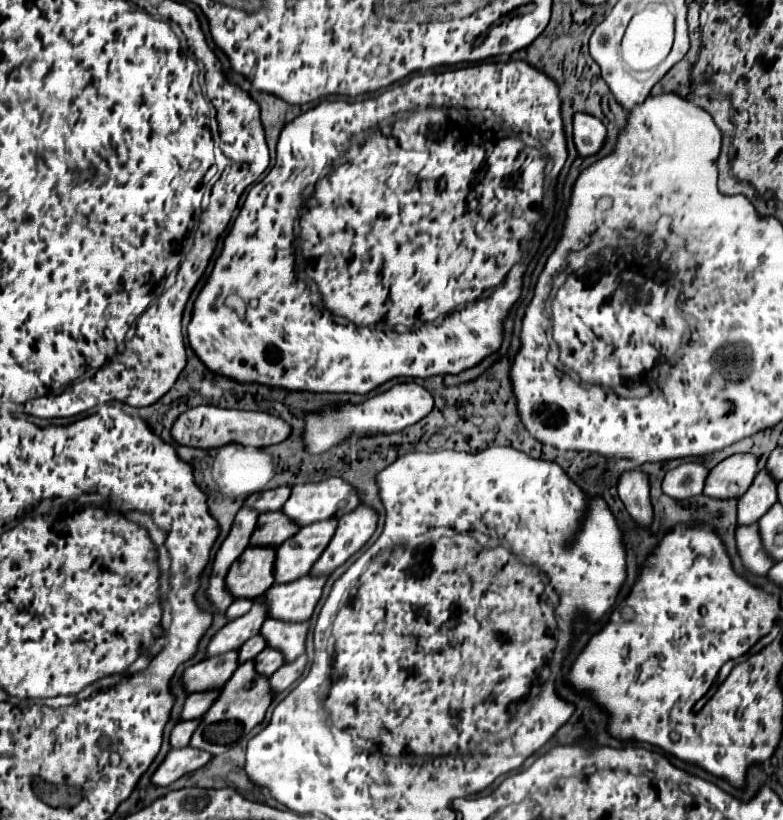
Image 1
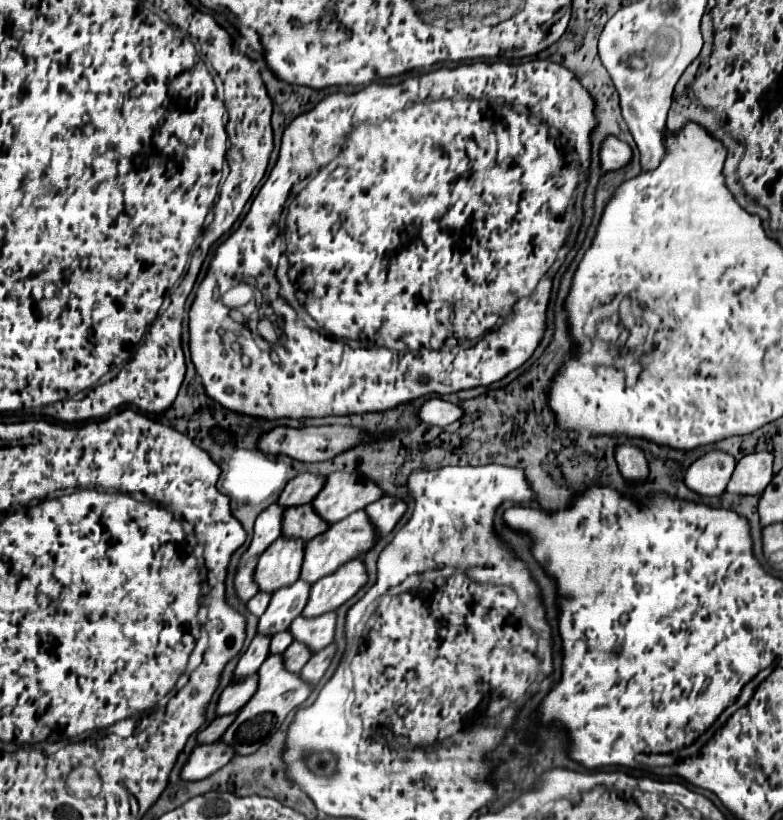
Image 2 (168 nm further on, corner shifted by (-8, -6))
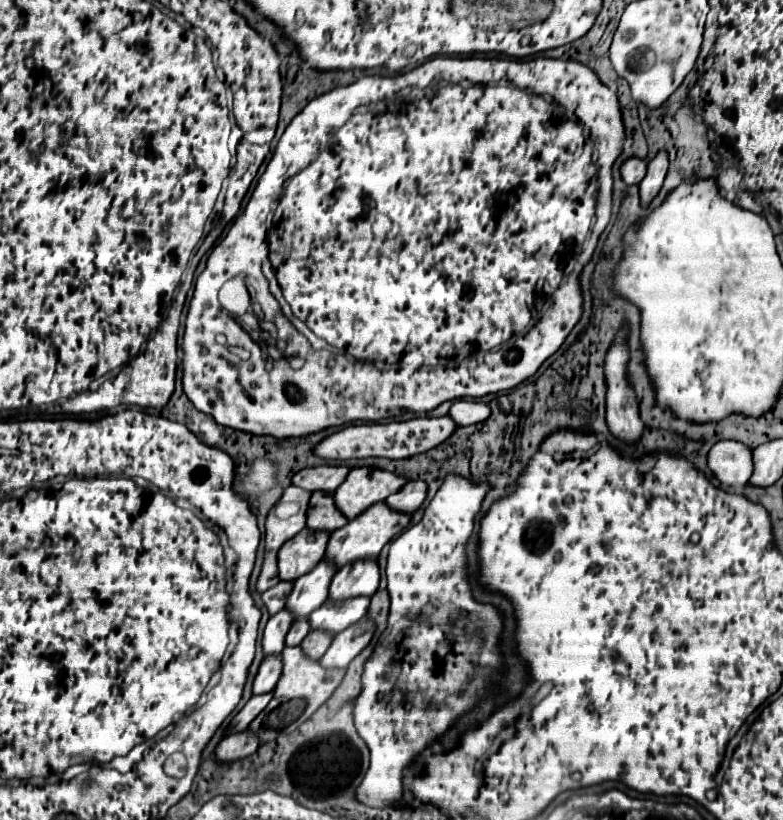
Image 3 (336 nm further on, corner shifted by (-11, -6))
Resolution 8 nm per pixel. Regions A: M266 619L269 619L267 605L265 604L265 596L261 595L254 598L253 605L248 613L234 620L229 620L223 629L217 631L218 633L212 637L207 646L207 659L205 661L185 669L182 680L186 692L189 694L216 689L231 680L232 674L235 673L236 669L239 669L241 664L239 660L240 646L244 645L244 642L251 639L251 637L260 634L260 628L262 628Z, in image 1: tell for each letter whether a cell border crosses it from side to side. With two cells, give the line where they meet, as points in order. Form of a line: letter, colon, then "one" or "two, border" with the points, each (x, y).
A: two, border (238, 650), (227, 650), (219, 654), (207, 656)

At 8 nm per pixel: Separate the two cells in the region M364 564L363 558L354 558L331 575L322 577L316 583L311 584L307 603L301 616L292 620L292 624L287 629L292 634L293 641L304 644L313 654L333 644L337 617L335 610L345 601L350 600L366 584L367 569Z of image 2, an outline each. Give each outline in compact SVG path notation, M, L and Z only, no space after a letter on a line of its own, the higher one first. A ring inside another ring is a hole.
M354 558L331 575L322 577L316 583L311 584L307 603L301 617L314 619L320 615L325 615L325 613L335 612L345 601L350 600L367 582L367 569L364 564L363 558Z
M335 612L325 613L314 619L299 616L292 620L287 631L292 634L293 641L304 644L314 654L333 644L336 617Z

